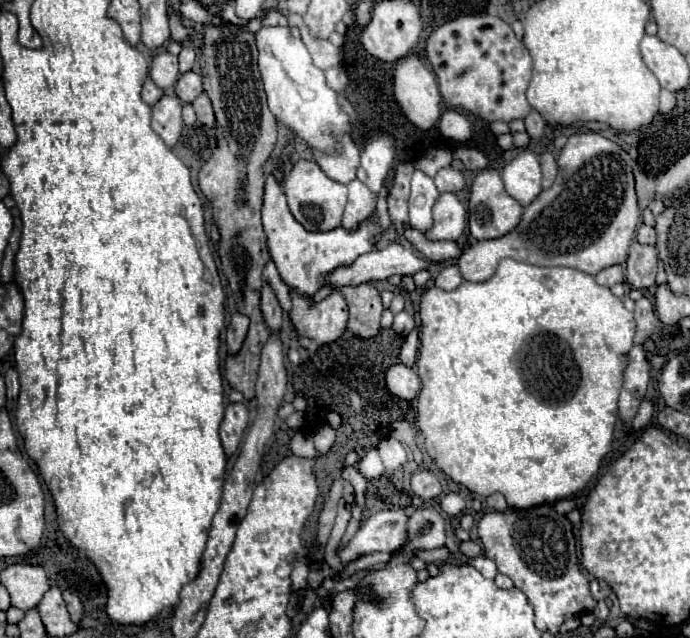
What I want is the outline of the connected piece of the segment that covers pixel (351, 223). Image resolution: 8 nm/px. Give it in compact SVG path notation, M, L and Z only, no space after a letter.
M353 180L349 184L349 202L347 202L341 226L345 230L355 230L363 220L367 220L367 216L375 208L375 202L377 198L369 192L369 188L359 180Z

